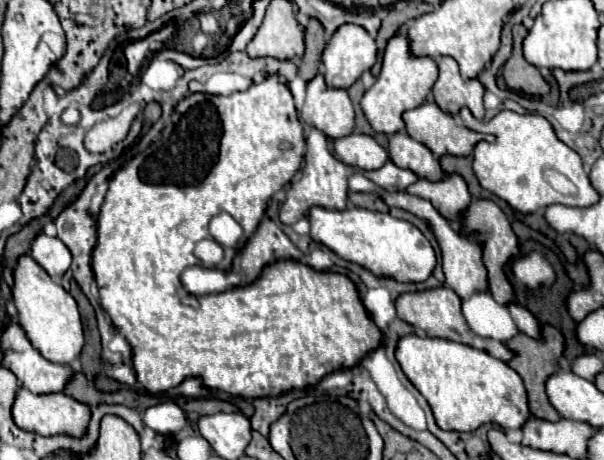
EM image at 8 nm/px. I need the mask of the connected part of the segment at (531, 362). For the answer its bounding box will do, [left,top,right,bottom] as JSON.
[506,325,564,421]

